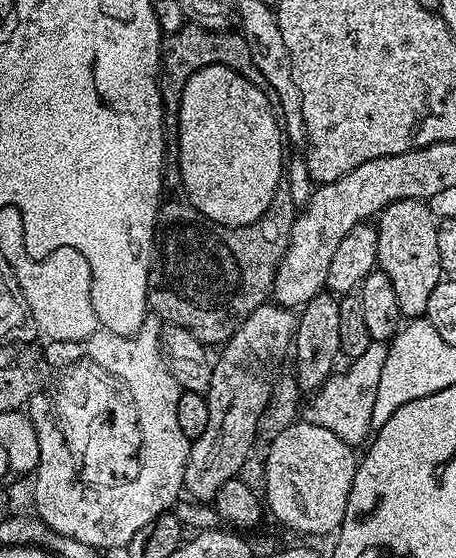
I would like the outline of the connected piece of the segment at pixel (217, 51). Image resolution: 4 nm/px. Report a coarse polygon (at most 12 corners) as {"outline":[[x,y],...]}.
{"outline":[[188,23],[159,55],[163,130],[176,131],[179,99],[207,64],[262,85],[238,31]]}

